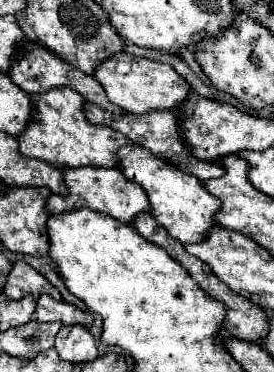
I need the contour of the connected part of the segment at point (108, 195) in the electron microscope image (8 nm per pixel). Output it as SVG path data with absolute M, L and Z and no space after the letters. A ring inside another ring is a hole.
M65 167L63 177L65 177L69 193L67 195L53 193L47 199L49 213L63 213L63 211L71 211L71 209L89 207L89 209L101 211L105 215L111 215L123 223L131 223L137 213L149 211L149 199L145 195L145 189L141 185L125 179L119 169L113 169L113 167L77 167L77 169L73 167L73 169L69 169L69 167Z

